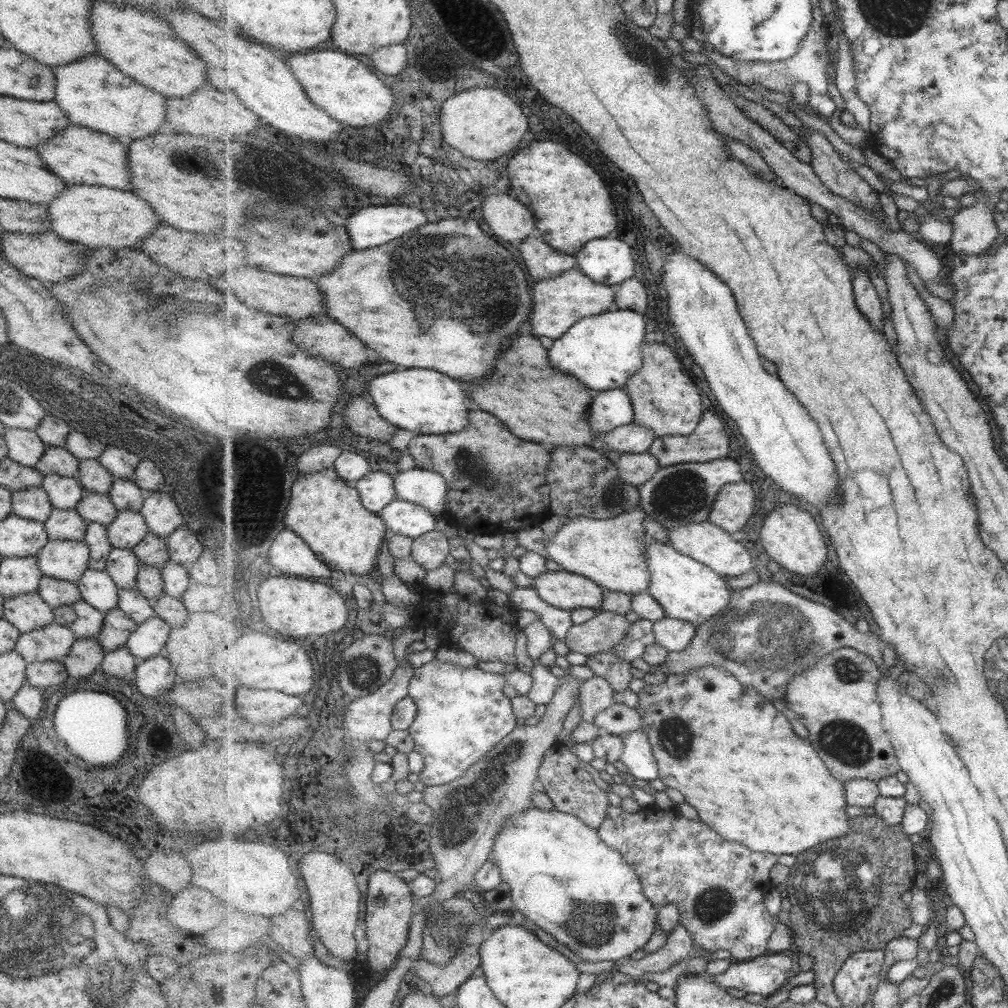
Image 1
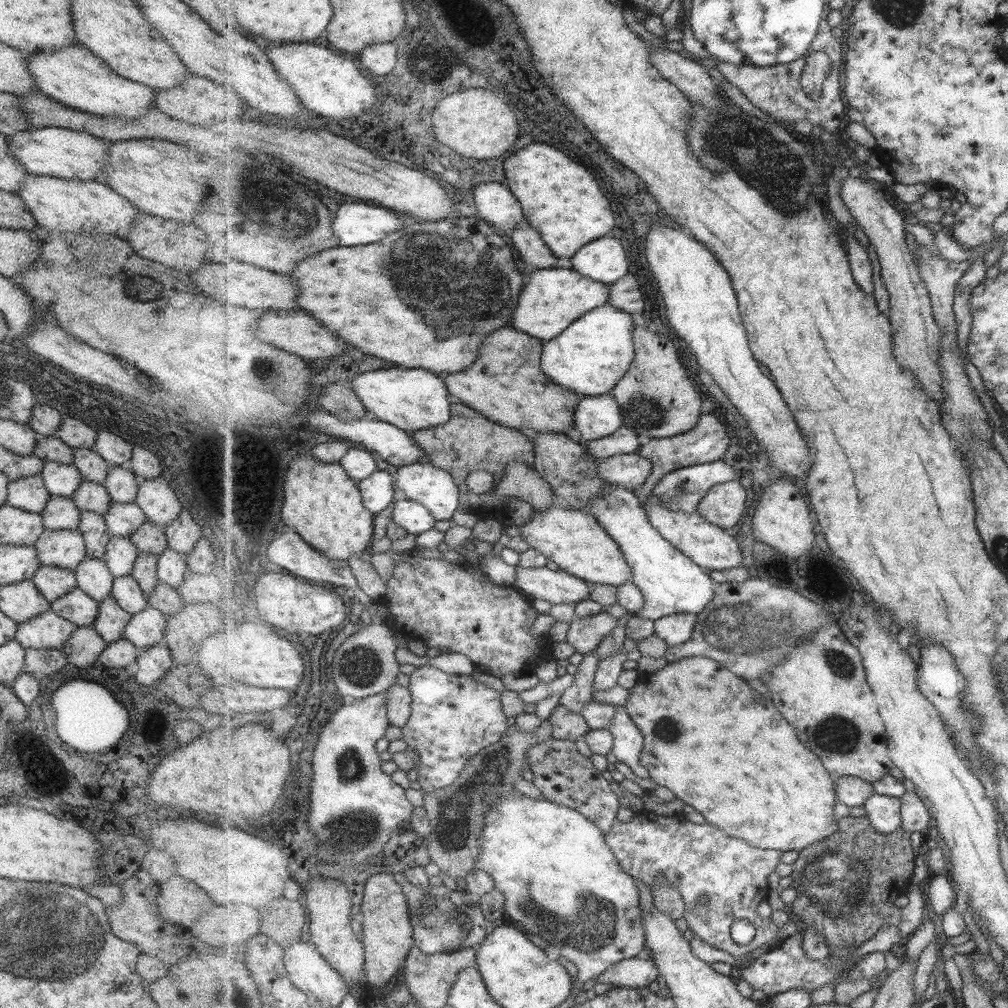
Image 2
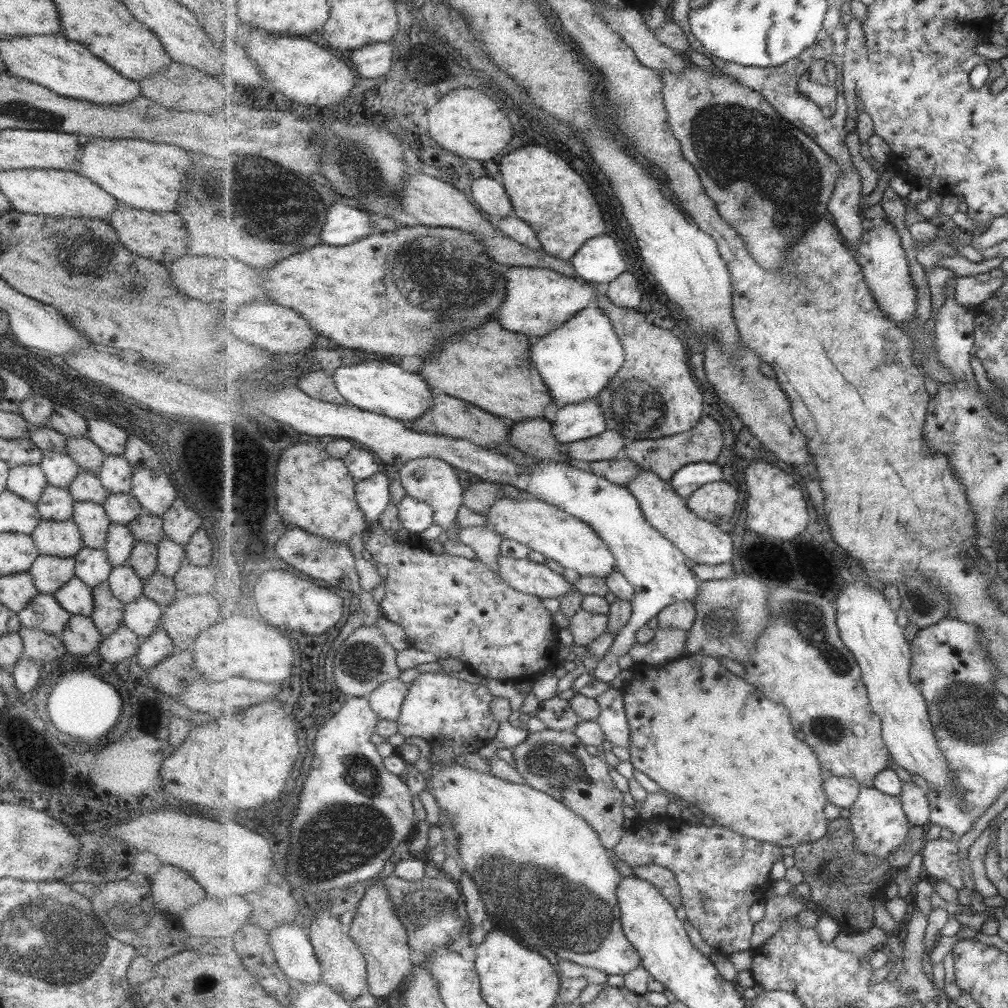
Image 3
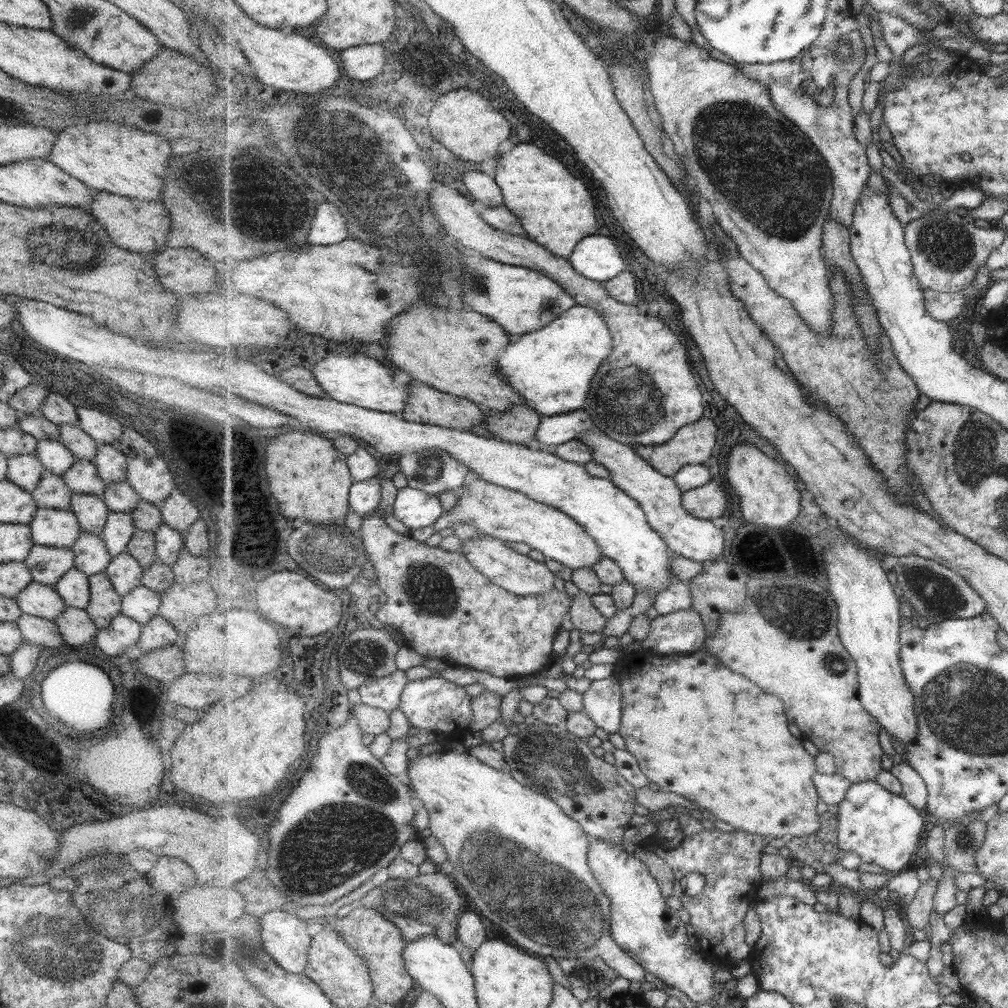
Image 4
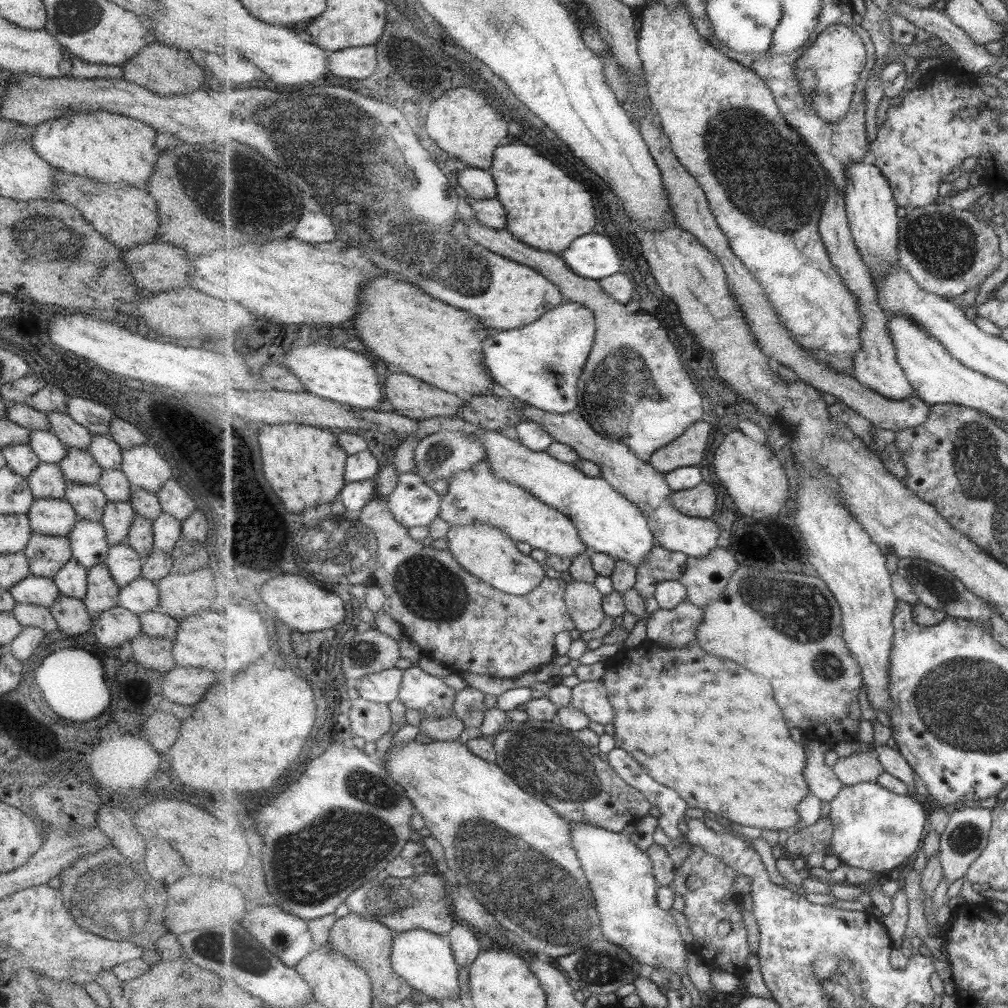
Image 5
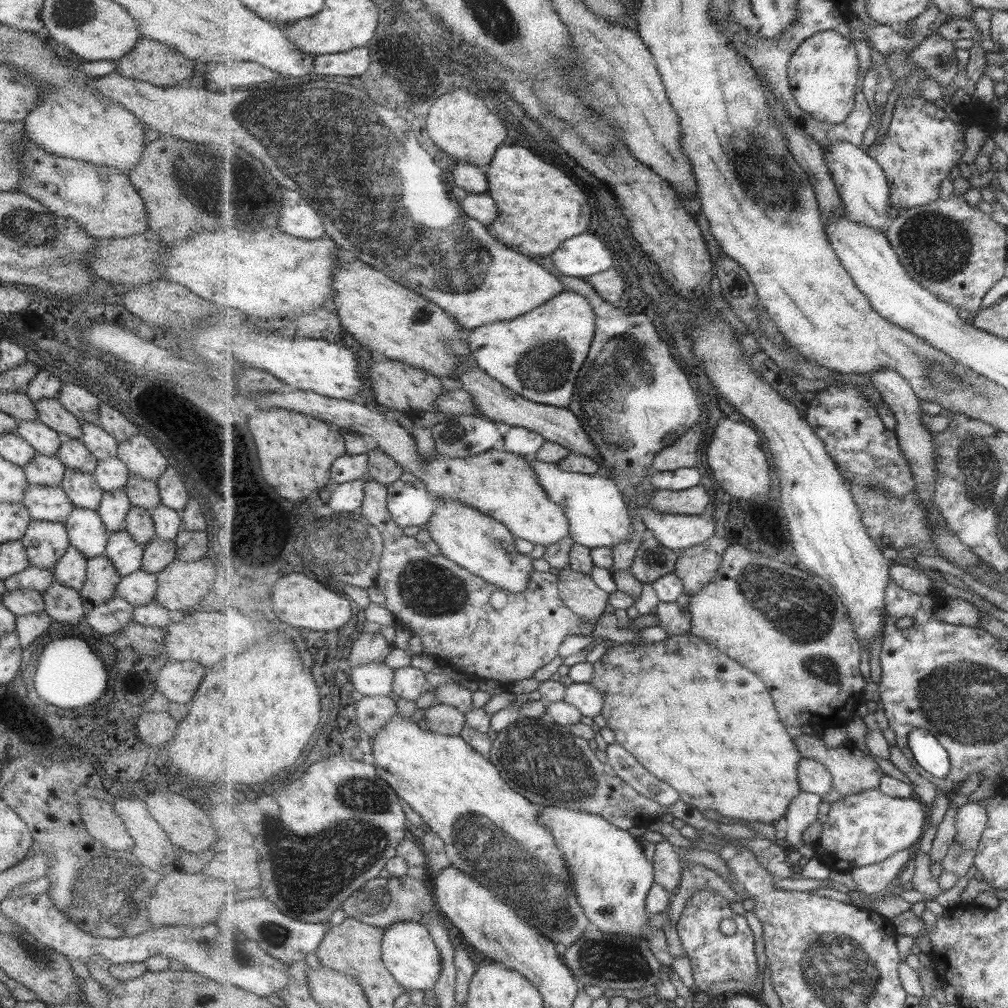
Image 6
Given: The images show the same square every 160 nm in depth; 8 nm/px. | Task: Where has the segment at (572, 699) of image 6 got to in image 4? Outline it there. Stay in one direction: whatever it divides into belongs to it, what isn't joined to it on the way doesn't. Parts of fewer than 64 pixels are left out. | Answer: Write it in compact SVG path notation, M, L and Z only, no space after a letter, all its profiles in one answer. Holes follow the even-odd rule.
M611 673L605 680L592 681L591 687L584 693L585 713L589 715L607 734L620 734L623 714L623 693L620 678Z

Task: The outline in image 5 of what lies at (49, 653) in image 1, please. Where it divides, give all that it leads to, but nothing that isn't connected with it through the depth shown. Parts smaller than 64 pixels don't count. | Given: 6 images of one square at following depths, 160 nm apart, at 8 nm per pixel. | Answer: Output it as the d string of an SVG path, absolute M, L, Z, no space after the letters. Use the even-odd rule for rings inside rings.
M32 575L13 585L8 592L19 604L31 604L47 609L59 597L53 580Z

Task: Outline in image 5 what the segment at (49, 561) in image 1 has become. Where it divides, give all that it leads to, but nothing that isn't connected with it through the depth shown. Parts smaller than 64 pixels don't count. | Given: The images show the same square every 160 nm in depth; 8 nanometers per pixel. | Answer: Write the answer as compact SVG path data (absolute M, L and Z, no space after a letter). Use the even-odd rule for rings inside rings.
M34 498L26 512L31 532L47 536L67 536L78 519L64 498Z

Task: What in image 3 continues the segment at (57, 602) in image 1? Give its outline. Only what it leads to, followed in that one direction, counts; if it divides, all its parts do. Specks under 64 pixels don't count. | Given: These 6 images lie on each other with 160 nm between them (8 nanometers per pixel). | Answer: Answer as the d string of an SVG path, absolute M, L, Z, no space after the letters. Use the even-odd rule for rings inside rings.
M40 554L31 563L27 572L37 593L53 595L73 578L74 558Z

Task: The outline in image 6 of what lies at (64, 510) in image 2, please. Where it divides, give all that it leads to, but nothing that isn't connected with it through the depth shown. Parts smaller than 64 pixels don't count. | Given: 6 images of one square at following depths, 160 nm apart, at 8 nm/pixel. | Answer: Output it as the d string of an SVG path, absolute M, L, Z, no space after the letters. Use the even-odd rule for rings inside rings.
M37 453L23 467L27 484L39 486L60 486L65 469L55 455L43 456Z

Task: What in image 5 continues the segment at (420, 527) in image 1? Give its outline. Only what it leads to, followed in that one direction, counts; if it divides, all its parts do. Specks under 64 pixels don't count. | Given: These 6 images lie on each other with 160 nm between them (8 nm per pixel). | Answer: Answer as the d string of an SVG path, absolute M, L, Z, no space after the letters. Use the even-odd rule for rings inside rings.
M417 472L400 475L395 492L387 498L395 520L405 528L429 526L440 518L443 497L431 488Z

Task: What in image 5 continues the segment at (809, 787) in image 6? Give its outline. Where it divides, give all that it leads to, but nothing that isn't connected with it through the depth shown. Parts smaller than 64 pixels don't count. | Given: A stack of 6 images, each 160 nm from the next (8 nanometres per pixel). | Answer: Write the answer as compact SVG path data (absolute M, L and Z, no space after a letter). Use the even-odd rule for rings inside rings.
M817 741L809 743L807 748L810 750L806 768L807 782L817 798L831 803L841 794L845 785L833 767L825 764L825 754L831 751L831 748L827 744Z

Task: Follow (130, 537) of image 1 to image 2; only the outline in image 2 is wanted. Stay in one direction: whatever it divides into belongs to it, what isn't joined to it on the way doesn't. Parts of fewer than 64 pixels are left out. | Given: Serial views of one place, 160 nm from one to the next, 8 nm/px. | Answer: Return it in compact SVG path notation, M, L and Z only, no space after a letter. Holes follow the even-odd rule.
M113 502L102 516L110 536L129 538L146 521L143 511L134 503Z

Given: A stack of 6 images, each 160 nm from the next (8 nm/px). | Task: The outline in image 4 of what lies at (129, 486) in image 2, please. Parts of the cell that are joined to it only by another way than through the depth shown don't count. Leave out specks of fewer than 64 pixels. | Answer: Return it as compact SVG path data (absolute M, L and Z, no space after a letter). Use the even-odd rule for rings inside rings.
M99 444L93 460L98 477L105 483L124 480L128 458L114 444Z

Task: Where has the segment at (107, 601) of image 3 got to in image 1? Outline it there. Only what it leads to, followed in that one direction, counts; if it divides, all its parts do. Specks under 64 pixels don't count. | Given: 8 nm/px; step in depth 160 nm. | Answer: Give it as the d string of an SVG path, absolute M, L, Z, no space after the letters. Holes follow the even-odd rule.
M111 609L104 614L101 630L95 640L105 653L113 652L125 647L127 637L137 628L137 625L121 610Z

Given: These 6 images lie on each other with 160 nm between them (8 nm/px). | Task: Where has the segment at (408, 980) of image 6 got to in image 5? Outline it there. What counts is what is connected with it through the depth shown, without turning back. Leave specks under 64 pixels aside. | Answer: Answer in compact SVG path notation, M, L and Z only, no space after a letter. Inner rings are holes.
M411 930L398 933L395 937L392 962L399 976L404 976L415 990L429 996L432 1000L458 998L461 994L461 978L459 978L458 960L454 948L443 940L443 935L428 930Z

